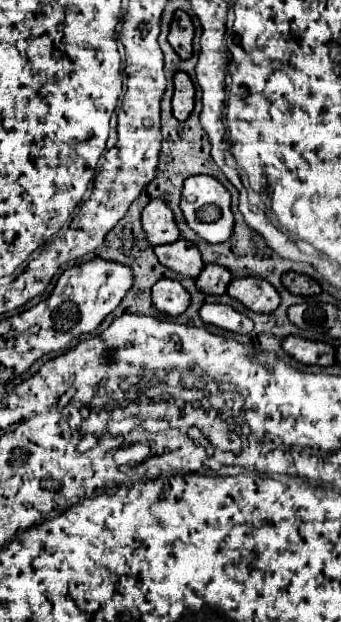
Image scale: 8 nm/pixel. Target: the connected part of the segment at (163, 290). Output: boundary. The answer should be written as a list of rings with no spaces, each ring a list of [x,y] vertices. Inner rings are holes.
[[[161,279],[151,289],[151,299],[157,311],[167,313],[171,317],[181,315],[189,307],[189,293],[179,281],[173,279]]]

